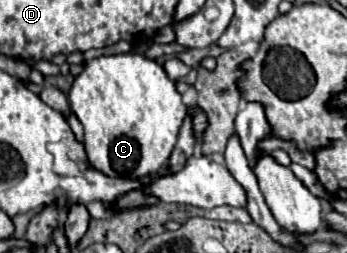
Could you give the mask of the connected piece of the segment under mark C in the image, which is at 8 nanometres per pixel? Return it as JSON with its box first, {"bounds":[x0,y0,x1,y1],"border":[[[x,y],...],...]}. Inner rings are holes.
{"bounds":[66,54,188,176],"border":[[[114,54],[84,62],[84,70],[76,76],[66,96],[70,110],[84,126],[88,160],[94,168],[106,172],[106,176],[146,176],[146,172],[158,172],[168,162],[178,140],[180,126],[188,114],[188,108],[182,104],[182,96],[164,68],[144,54]]]}

